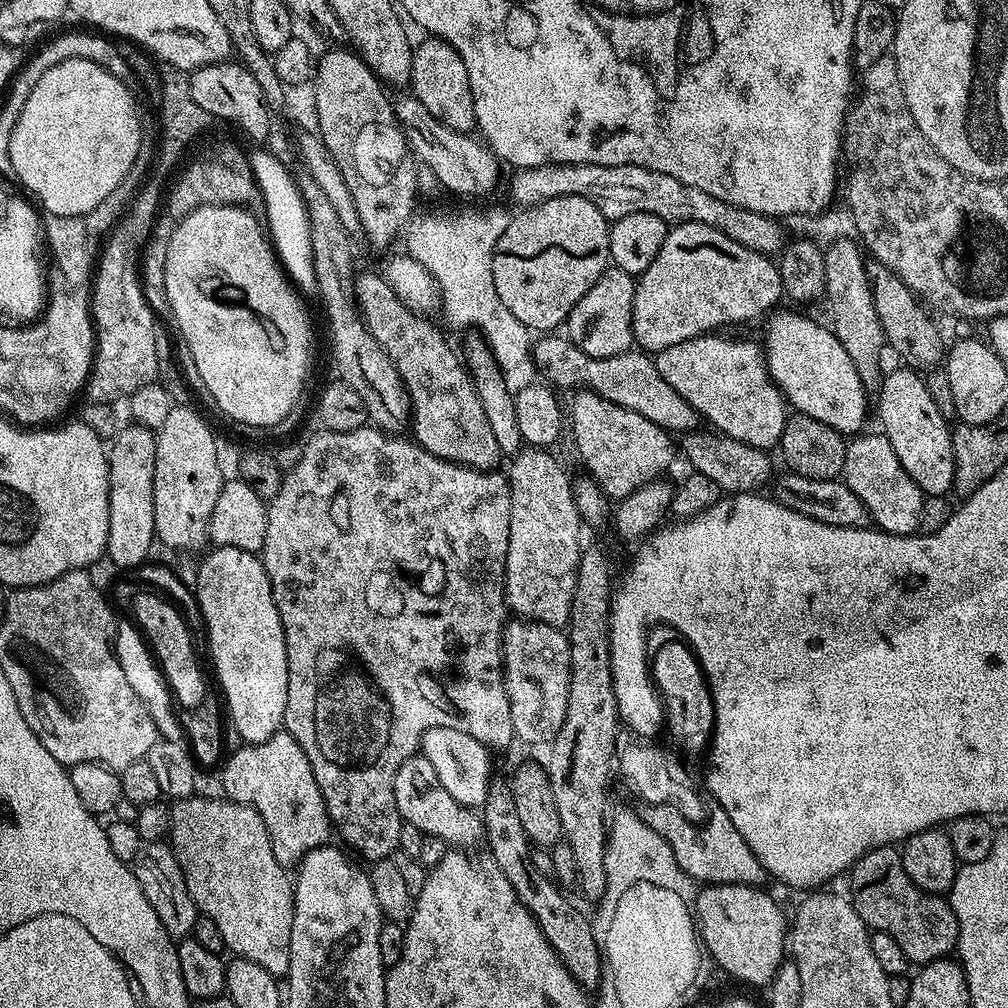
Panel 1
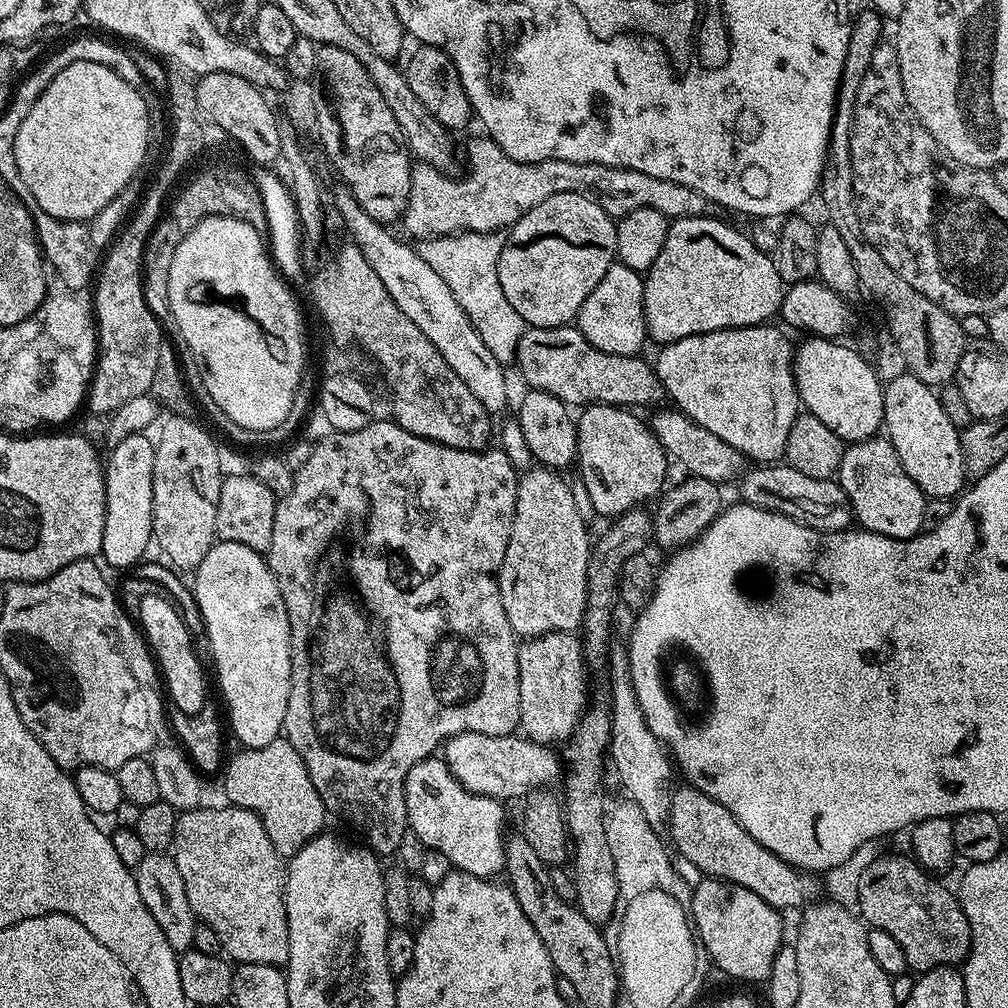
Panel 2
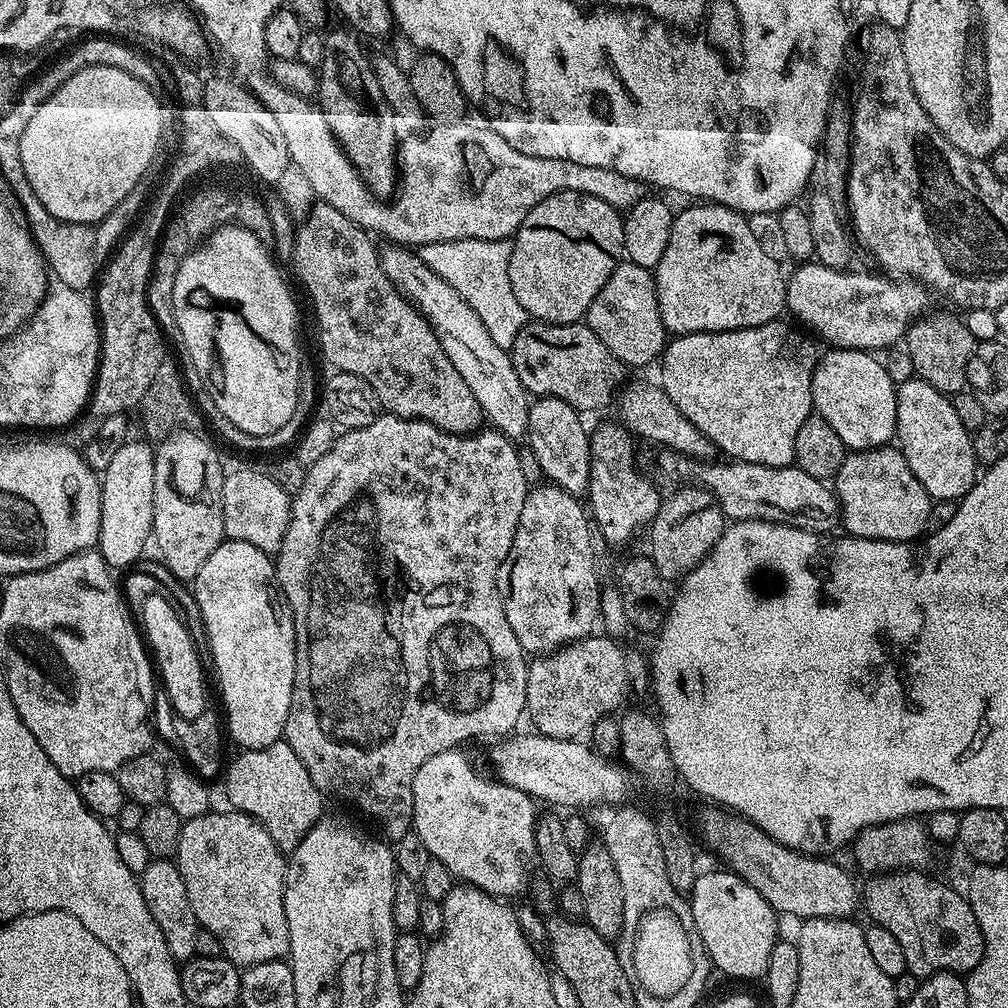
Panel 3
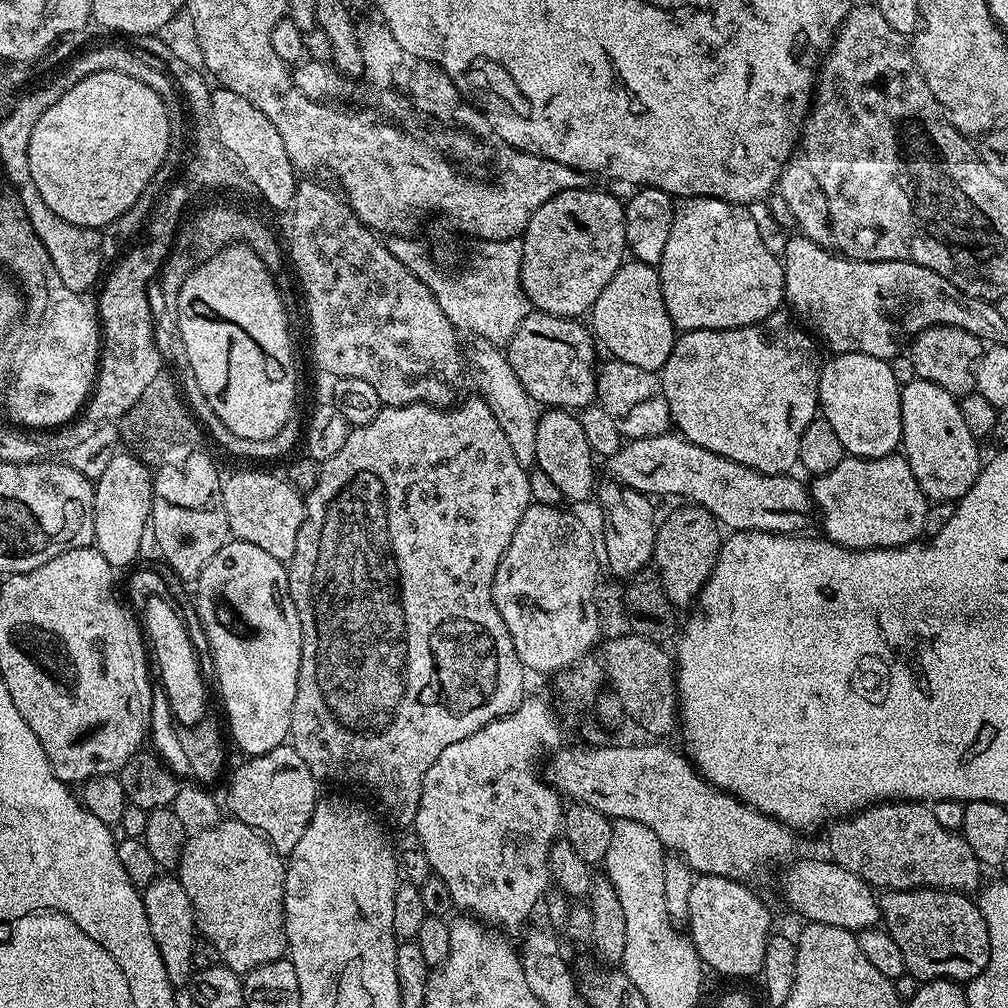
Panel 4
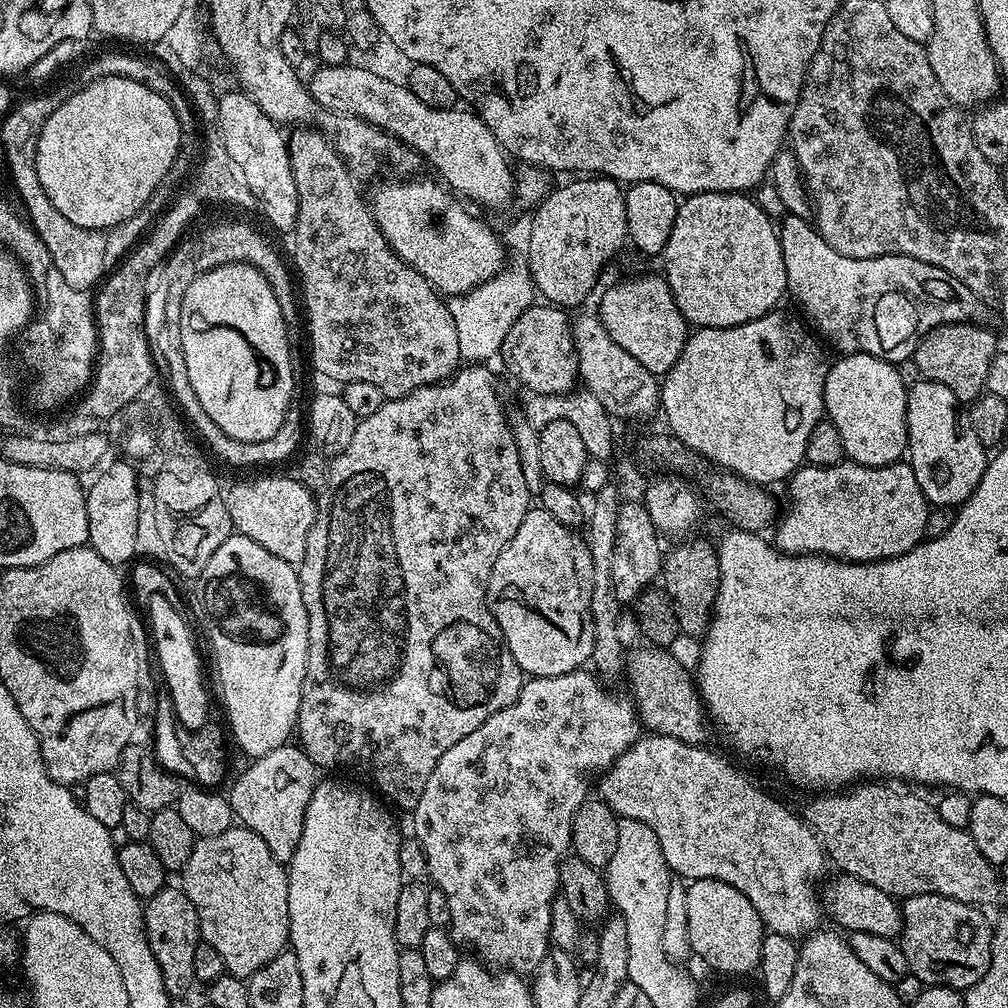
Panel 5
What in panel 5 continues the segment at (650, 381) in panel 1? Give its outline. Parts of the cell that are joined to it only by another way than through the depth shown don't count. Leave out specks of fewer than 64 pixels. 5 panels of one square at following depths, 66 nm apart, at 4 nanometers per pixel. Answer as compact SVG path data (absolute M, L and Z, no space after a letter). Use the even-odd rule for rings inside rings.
M533 302L510 326L506 342L502 342L499 359L504 360L508 372L520 384L525 384L529 393L538 395L562 395L577 387L580 363L576 357L576 344L572 340L572 324L565 309L547 302Z

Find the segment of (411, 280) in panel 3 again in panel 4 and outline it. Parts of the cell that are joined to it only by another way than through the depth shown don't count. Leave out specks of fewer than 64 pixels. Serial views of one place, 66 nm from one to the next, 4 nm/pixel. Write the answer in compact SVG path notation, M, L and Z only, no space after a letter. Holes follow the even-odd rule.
M485 347L485 352L476 356L476 388L475 391L490 406L490 414L498 418L498 426L502 426L502 434L510 441L510 450L514 450L514 458L518 458L518 466L525 470L536 467L536 451L534 437L538 434L538 422L541 409L535 400L531 400L518 382L518 374L514 374L514 366L510 366L507 355L495 347Z

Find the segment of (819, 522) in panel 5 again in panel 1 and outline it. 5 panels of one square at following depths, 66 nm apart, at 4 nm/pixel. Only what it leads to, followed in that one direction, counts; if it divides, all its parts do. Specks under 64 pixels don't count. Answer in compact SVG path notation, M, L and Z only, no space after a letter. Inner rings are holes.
M879 431L864 435L857 435L847 441L842 479L850 486L850 490L854 490L854 494L858 494L862 506L866 506L871 523L881 532L899 536L913 535L925 494L914 478L902 470L902 462L898 462L898 454L894 454L894 446L890 446L885 436Z

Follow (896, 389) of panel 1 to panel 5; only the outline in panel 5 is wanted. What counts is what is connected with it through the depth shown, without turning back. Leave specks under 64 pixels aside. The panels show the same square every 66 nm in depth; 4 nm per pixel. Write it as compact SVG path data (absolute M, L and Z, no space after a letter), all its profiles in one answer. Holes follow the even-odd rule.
M920 379L908 389L906 402L906 426L908 427L907 455L922 486L922 494L929 505L942 508L956 508L974 494L990 456L984 444L978 442L968 425L968 417L962 411L961 401L954 398L947 386L933 380Z

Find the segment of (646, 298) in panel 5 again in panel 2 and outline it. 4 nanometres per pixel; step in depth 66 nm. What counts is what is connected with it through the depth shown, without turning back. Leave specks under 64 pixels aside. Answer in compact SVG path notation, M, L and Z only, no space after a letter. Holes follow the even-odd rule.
M619 262L602 274L602 282L590 290L590 298L582 302L574 321L575 327L598 351L619 356L640 356L644 340L649 339L644 317L644 276Z

